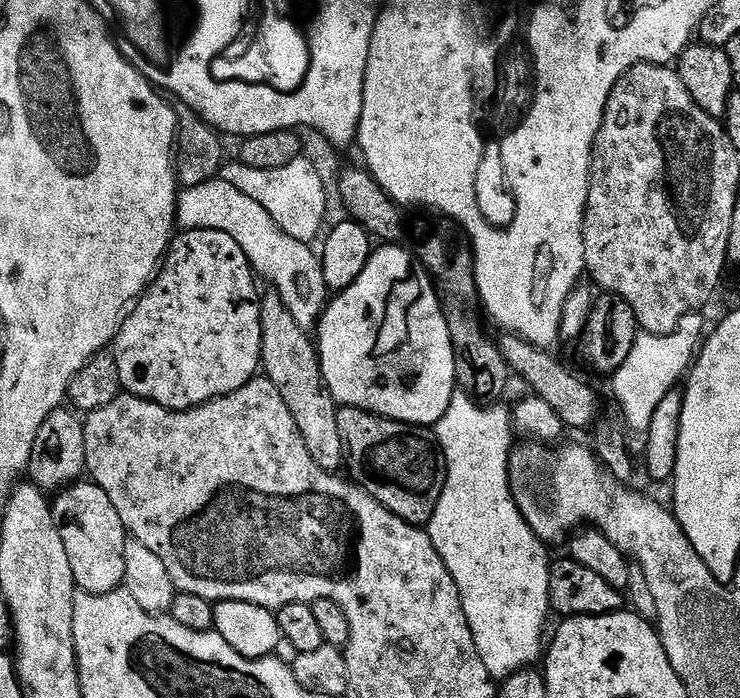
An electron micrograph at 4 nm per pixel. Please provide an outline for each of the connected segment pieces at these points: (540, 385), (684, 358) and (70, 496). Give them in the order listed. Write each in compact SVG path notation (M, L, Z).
M504 334L501 337L498 340L500 353L504 355L509 369L515 375L517 372L532 387L531 391L549 404L554 410L554 414L558 414L565 429L588 428L595 422L596 415L600 412L600 402L596 398L595 392L587 388L562 361L555 360L551 356L553 354L551 351L535 348L521 336Z
M700 314L684 316L680 325L669 336L640 334L637 335L634 346L630 346L630 355L626 362L622 362L622 366L610 380L612 392L620 403L620 412L628 423L629 433L632 431L646 434L654 422L658 406L665 404L672 387L685 379L686 373L694 363L698 345L705 335L702 317Z
M77 482L55 497L52 515L60 525L62 546L66 546L66 558L70 558L77 589L96 596L117 591L126 574L126 529L122 518L118 518L118 510L114 510L110 498L106 498L106 490L91 482Z

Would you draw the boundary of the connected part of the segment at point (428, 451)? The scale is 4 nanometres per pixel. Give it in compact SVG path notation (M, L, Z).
M341 407L336 417L351 483L363 488L383 508L407 524L427 525L448 477L448 465L435 435L423 427L386 420L362 408Z

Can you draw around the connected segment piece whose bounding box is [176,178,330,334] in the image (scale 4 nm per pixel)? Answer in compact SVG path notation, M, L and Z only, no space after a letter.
M217 178L202 182L202 186L185 188L179 193L176 202L176 222L181 229L222 230L230 234L252 263L252 271L261 281L273 284L275 295L282 298L286 310L294 314L294 322L302 331L312 334L320 324L320 315L324 313L330 299L330 290L326 286L320 258L311 253L309 245L303 240L286 234L274 222L270 214L250 194L242 194L235 184Z

